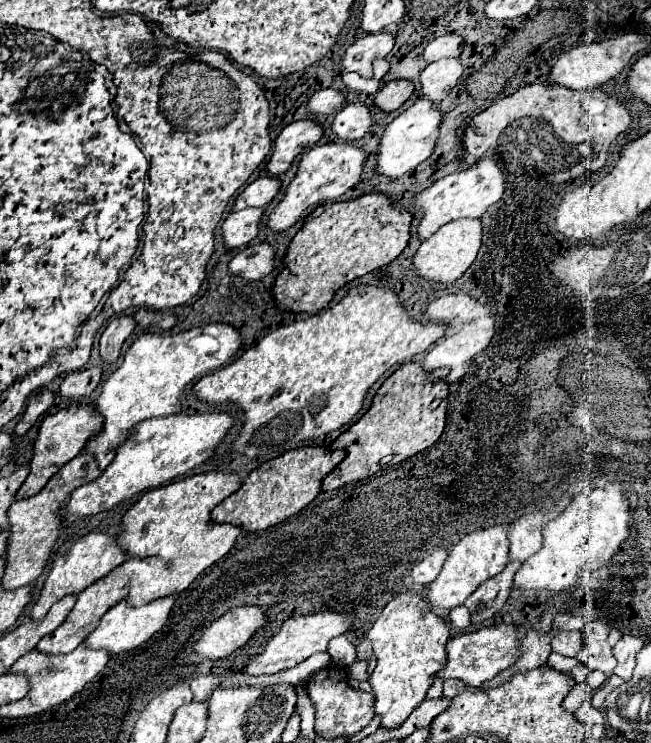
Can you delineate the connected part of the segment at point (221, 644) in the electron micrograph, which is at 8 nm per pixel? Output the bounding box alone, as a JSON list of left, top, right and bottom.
[194,607,268,659]

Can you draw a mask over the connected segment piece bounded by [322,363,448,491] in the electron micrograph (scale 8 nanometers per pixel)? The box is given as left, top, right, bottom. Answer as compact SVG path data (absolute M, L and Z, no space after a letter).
M408 363L398 367L376 391L370 409L348 429L344 431L330 449L344 449L344 461L324 477L322 491L334 491L354 481L362 481L378 469L378 461L386 455L392 455L392 464L397 464L424 451L444 431L446 417L446 395L448 385L440 381L448 369L438 369L436 373L424 373L420 365Z

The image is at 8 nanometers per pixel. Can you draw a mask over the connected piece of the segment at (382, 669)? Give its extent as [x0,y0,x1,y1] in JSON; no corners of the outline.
[368,591,450,727]

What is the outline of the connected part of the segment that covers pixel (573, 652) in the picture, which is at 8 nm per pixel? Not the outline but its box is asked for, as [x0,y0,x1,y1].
[552,631,584,657]

